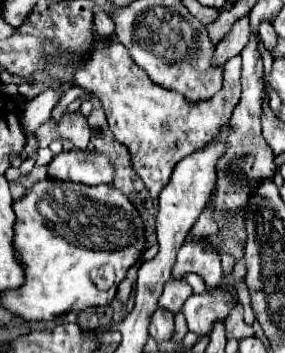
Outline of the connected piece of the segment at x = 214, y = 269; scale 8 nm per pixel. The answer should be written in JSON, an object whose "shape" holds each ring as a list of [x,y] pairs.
{"shape":[[[184,243],[172,267],[172,279],[184,279],[188,273],[200,275],[208,289],[216,289],[224,277],[220,255],[212,247],[204,249],[200,243]]]}

